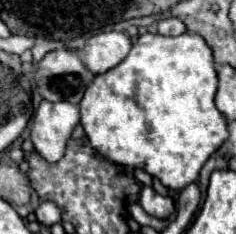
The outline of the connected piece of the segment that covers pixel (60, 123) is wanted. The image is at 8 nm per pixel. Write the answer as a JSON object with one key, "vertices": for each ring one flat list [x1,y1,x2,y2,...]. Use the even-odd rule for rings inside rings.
{"vertices":[[42,101,30,131,34,151,48,163,60,161,64,157,72,129,78,125,78,121,80,121,78,105,64,101,60,103]]}

